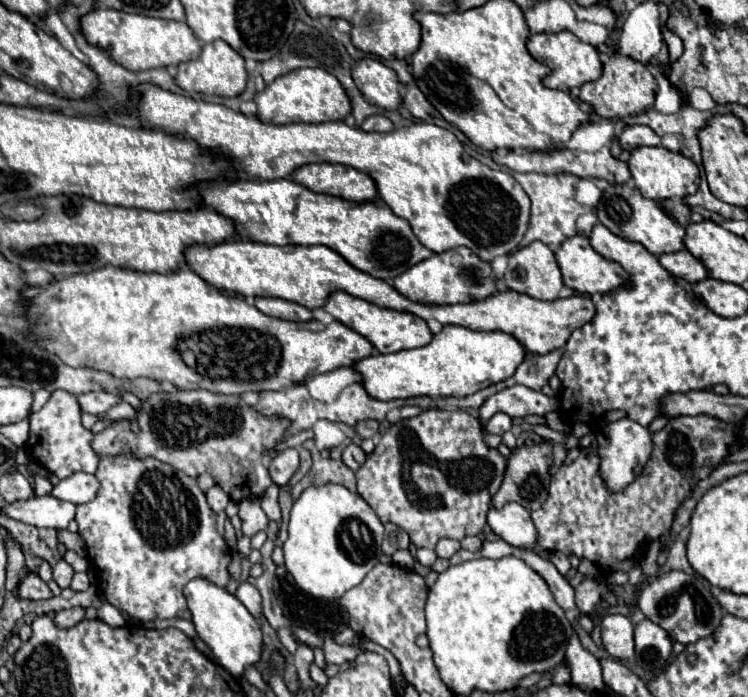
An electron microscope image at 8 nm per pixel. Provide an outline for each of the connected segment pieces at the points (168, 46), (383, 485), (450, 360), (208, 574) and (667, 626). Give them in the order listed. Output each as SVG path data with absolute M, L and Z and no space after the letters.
M97 8L81 18L81 28L91 44L105 48L111 58L129 70L151 70L161 66L177 66L185 60L195 60L201 54L199 38L185 22L127 14L119 10Z
M425 410L423 414L399 420L383 434L381 442L357 470L357 490L377 512L381 522L393 522L403 528L417 548L433 550L437 540L481 534L491 498L501 486L505 458L483 442L481 422L467 410Z
M443 326L443 330L435 334L433 342L429 342L427 346L401 350L395 354L371 354L363 360L357 360L357 364L353 364L353 370L361 376L365 392L369 392L369 396L373 396L375 400L395 400L413 396L471 396L477 390L483 390L495 382L513 376L517 366L523 362L523 356L523 346L505 332L477 332L463 326Z
M133 456L101 458L95 476L101 482L99 494L95 500L77 506L75 520L79 524L79 536L85 540L87 558L99 572L99 588L105 600L141 622L153 622L157 618L191 620L187 600L183 596L185 584L201 576L211 584L225 588L231 580L227 570L231 550L215 530L217 514L209 508L197 480L155 458L137 460Z
M679 570L653 578L641 590L637 606L649 620L653 620L663 630L667 630L671 640L681 642L685 646L693 644L705 636L711 636L723 618L721 606L717 604L717 600L709 592L709 588L703 584L703 580L699 576L689 576Z

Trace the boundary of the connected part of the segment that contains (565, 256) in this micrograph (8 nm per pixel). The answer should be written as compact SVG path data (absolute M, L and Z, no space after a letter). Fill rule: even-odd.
M577 234L577 236L565 240L555 256L557 256L559 268L561 268L565 286L577 290L579 294L597 294L597 292L599 292L599 294L605 294L605 292L613 292L613 290L625 286L627 280L629 280L629 276L627 276L627 272L621 268L621 264L603 258L599 252L595 252L595 250L591 248L589 240L587 240L585 236L581 236L581 234Z

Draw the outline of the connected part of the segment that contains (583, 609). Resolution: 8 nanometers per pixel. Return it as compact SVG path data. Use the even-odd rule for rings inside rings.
M585 578L585 580L575 588L575 602L577 602L579 614L591 614L591 612L601 604L601 594L599 594L597 582Z

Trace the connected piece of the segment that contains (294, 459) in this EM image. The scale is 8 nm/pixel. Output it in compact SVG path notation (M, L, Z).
M287 448L285 452L277 454L269 468L271 478L277 486L285 486L297 470L299 470L299 452L295 448Z

